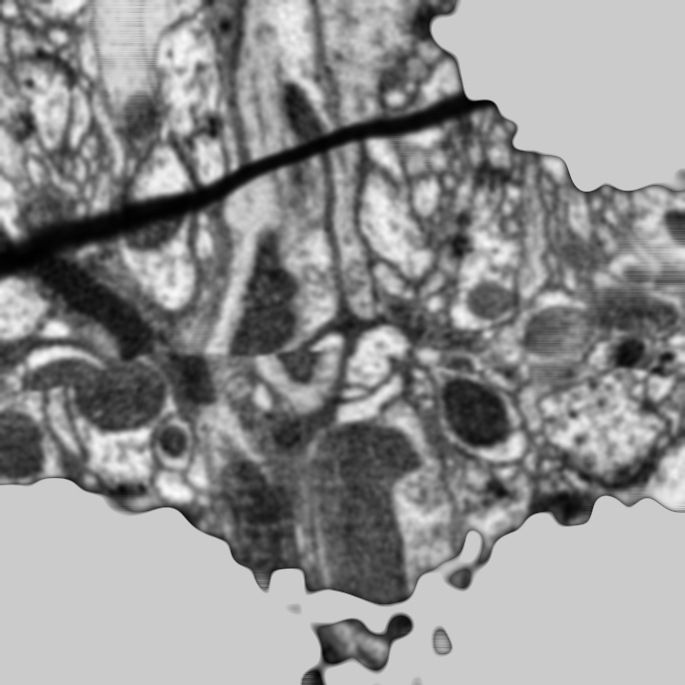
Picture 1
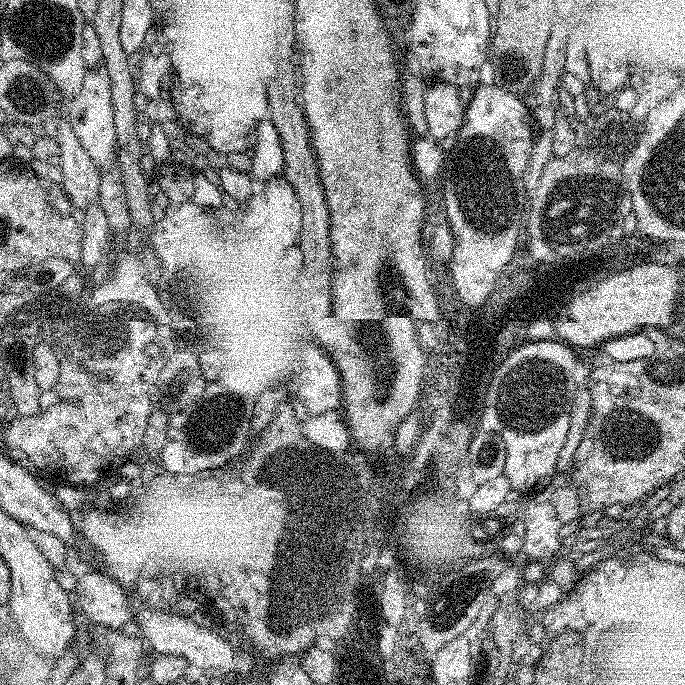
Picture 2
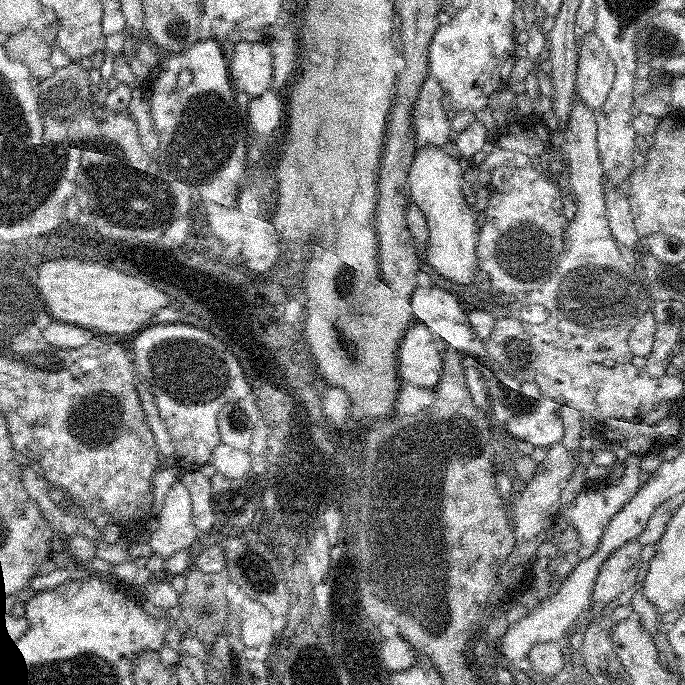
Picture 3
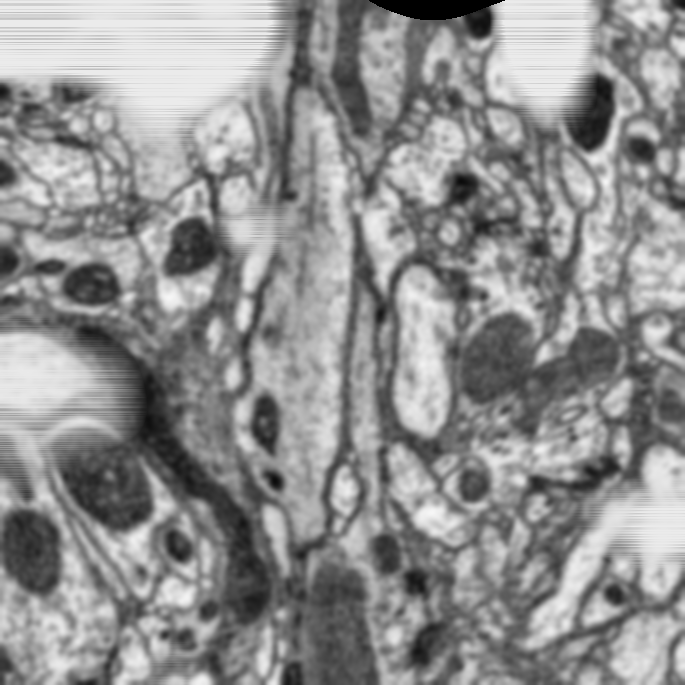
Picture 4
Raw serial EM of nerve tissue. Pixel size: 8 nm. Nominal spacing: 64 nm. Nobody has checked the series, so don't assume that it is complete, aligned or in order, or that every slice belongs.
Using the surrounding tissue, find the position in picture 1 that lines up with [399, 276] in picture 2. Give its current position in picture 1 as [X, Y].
[259, 282]

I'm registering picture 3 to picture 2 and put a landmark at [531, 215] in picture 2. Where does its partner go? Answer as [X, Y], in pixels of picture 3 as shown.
[185, 196]

